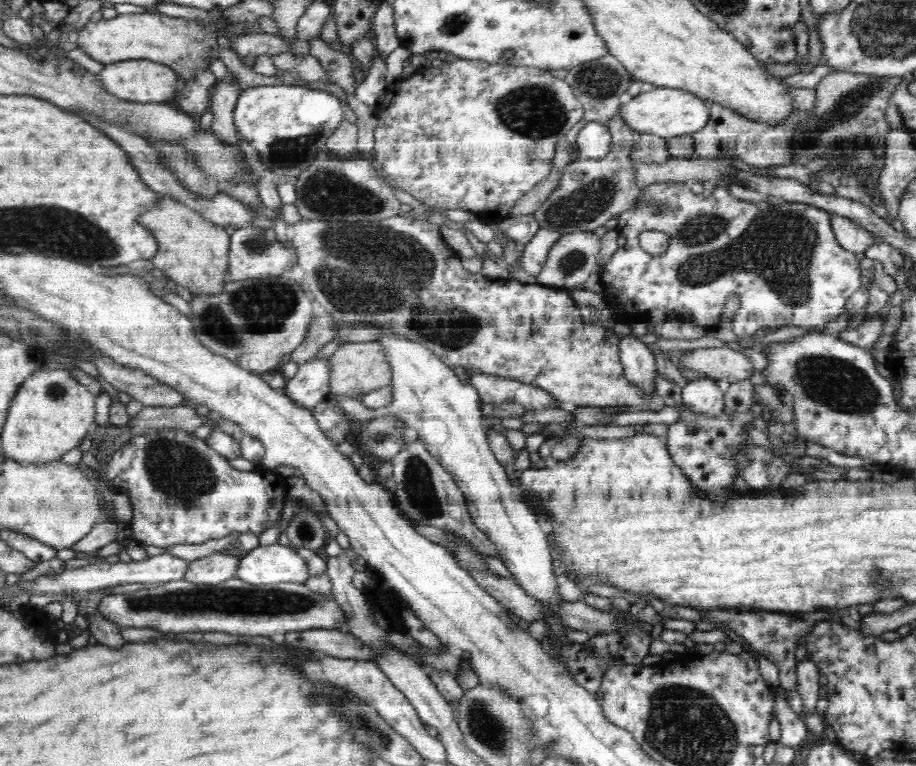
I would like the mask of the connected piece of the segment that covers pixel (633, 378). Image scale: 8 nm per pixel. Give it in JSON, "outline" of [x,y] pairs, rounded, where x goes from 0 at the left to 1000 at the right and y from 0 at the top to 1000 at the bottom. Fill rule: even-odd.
{"outline":[[[679,441],[676,445],[676,463],[681,492],[705,513],[716,516],[713,493],[719,486],[713,458],[700,444]]]}

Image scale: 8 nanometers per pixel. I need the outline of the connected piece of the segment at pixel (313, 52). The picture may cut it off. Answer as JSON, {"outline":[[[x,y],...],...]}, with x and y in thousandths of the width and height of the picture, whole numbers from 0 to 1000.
{"outline":[[[348,47],[338,52],[337,61],[337,70],[350,81],[362,110],[372,114],[377,121],[389,120],[393,99],[385,90],[388,81],[382,69],[371,70],[367,61],[356,57]]]}

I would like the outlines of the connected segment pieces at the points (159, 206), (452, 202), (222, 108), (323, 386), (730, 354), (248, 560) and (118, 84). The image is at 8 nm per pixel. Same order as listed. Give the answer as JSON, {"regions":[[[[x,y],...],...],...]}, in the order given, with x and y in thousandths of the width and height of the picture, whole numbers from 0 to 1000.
{"regions":[[[[171,253],[167,269],[153,279],[148,290],[166,302],[166,308],[170,309],[172,326],[164,339],[167,349],[176,352],[192,372],[207,379],[211,386],[241,384],[242,375],[249,368],[247,355],[250,352],[251,307],[246,296],[227,290],[207,269],[201,269],[195,260],[181,253]]],[[[524,78],[493,80],[491,86],[483,86],[481,82],[465,89],[463,95],[453,94],[448,101],[438,102],[428,111],[425,111],[419,128],[408,138],[407,148],[413,155],[413,164],[408,167],[408,196],[409,209],[415,217],[432,236],[433,243],[442,251],[448,252],[454,261],[461,264],[467,274],[474,272],[486,272],[512,274],[521,279],[521,285],[528,291],[541,292],[557,283],[557,272],[581,248],[590,236],[593,236],[603,222],[603,206],[607,196],[607,187],[611,180],[616,180],[621,170],[629,164],[630,159],[638,155],[639,144],[635,134],[630,129],[624,115],[617,107],[617,103],[609,103],[600,98],[599,93],[590,87],[557,86],[547,82],[537,82]]],[[[255,101],[255,106],[239,106],[236,107],[231,121],[229,146],[234,150],[230,168],[234,176],[238,176],[238,181],[260,192],[261,172],[258,167],[254,146],[259,131],[262,125],[262,110]]],[[[341,466],[337,471],[326,475],[324,487],[313,496],[309,512],[320,527],[342,535],[360,516],[359,499],[358,467]]],[[[794,453],[753,457],[747,462],[745,474],[751,483],[772,488],[788,501],[817,495],[821,488],[819,470],[812,462]]],[[[305,709],[282,711],[269,721],[258,744],[258,753],[273,764],[332,761],[337,752],[334,731]]],[[[144,77],[115,85],[107,106],[120,123],[147,134],[179,134],[192,123],[192,95],[184,86],[159,77]]]]}

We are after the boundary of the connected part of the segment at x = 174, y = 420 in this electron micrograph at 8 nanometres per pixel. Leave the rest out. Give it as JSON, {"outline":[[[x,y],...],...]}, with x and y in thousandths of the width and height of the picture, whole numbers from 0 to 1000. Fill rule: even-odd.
{"outline":[[[210,526],[190,531],[157,531],[138,556],[143,557],[144,569],[163,561],[199,561],[210,565],[216,556],[223,556],[225,546],[218,543]]]}

